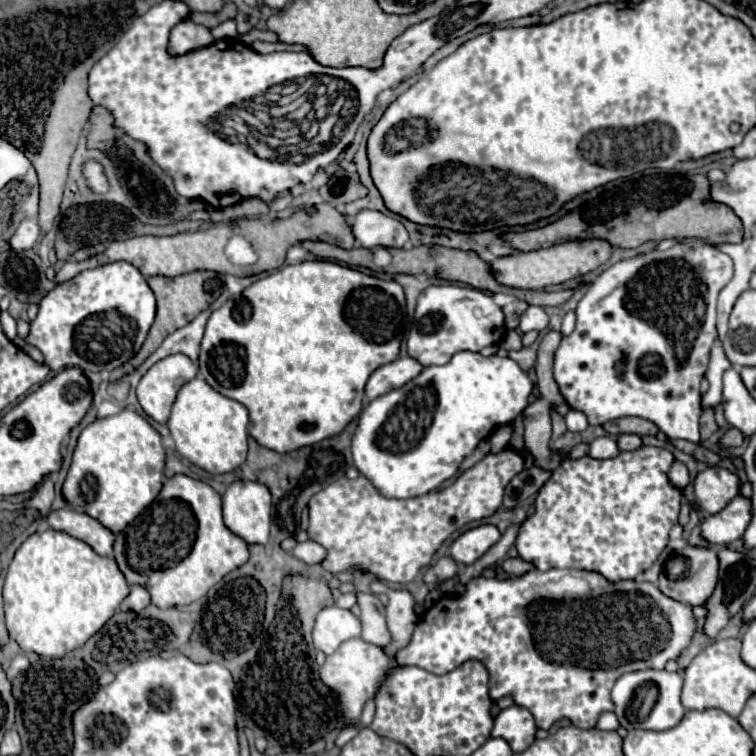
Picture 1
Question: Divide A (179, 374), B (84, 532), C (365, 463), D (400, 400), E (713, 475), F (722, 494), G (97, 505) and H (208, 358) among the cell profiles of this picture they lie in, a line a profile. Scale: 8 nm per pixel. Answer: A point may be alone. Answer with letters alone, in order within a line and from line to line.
A
B
C D
E F
G
H

